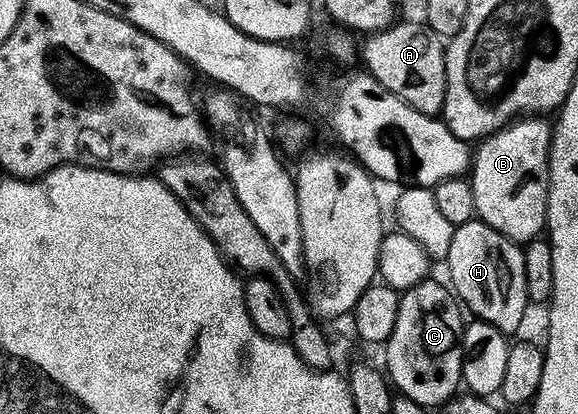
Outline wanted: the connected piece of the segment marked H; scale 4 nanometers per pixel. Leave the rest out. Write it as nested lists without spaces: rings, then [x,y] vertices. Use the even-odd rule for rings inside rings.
[[[476,218],[454,225],[445,266],[451,275],[449,284],[454,295],[468,313],[472,312],[470,315],[474,319],[489,322],[505,334],[512,334],[522,326],[529,301],[525,286],[525,258],[520,245]]]

